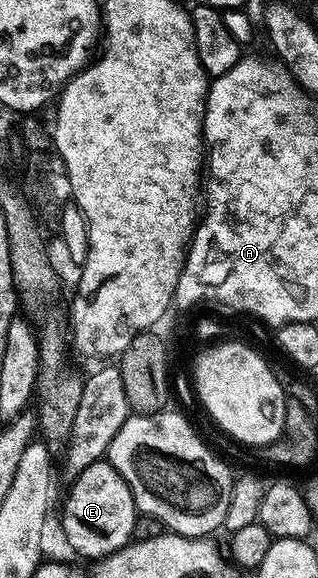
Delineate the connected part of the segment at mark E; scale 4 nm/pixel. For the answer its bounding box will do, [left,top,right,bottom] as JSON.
[62,459,140,562]

